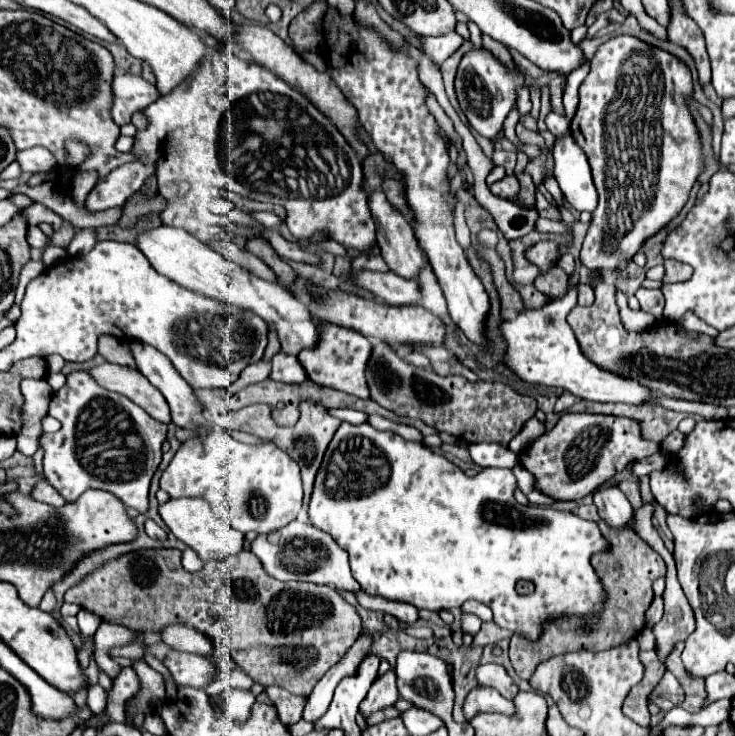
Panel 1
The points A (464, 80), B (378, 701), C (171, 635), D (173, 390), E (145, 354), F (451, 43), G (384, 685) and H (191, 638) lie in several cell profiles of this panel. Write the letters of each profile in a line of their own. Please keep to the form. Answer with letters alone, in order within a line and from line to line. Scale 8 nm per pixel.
A
B G
C H
D E
F

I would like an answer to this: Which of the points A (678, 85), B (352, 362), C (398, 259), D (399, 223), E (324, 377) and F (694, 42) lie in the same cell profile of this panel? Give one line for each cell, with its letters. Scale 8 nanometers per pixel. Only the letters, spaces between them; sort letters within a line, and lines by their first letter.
A
B E
C D
F

